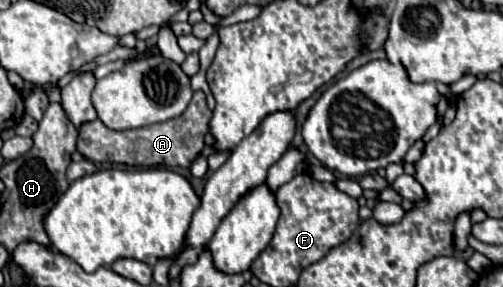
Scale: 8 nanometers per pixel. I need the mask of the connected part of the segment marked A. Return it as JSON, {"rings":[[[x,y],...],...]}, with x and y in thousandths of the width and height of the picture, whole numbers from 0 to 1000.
{"rings":[[[388,321],[380,362],[372,383],[332,425],[300,432],[292,446],[268,446],[268,453],[217,453],[201,418],[169,425],[157,446],[157,488],[153,488],[153,530],[161,530],[181,564],[225,564],[225,571],[252,571],[252,578],[364,578],[376,585],[388,544],[408,509],[408,474],[416,467],[416,418],[419,383],[412,376],[408,328]]]}

